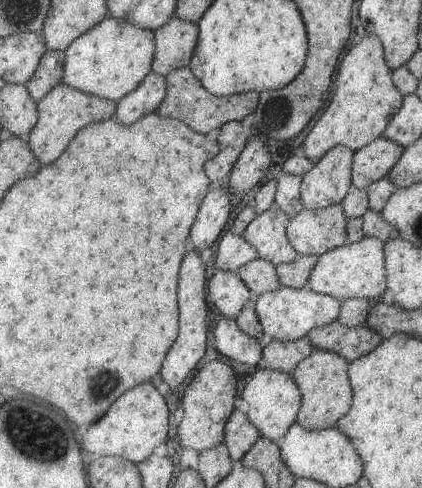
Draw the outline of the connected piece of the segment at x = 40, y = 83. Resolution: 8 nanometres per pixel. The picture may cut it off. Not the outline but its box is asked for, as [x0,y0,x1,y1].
[27,50,67,101]

